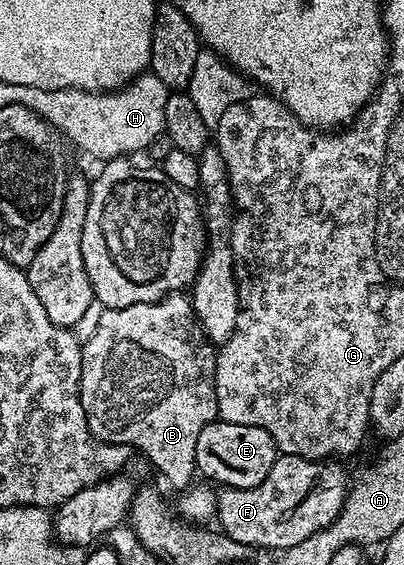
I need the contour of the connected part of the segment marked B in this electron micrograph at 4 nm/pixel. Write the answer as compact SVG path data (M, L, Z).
M171 292L151 304L105 309L95 334L82 345L78 397L92 434L106 444L129 444L137 451L139 448L158 467L159 474L170 479L174 490L190 487L196 476L196 438L200 438L204 426L219 419L214 389L215 359L215 345L202 333L189 295Z

